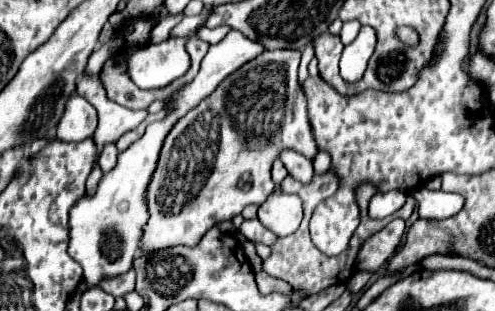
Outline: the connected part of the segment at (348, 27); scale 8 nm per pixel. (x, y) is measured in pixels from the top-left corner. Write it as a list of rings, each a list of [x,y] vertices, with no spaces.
[[[345,21],[343,23],[343,27],[341,27],[341,33],[339,33],[339,37],[341,37],[341,43],[343,45],[349,45],[355,37],[357,37],[357,33],[359,33],[359,21]]]

